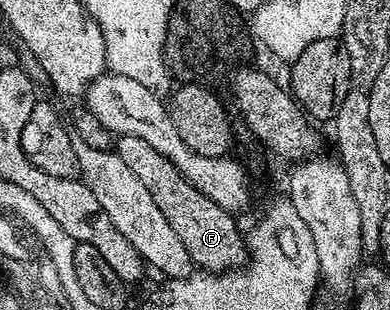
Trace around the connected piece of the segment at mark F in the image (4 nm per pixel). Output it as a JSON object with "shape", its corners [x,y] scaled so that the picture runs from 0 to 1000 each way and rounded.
{"shape":[[[323,435],[297,439],[295,484],[315,523],[336,542],[336,558],[356,571],[356,584],[387,623],[397,661],[408,661],[418,700],[428,700],[428,726],[449,739],[459,777],[479,790],[479,816],[490,816],[497,852],[513,871],[564,881],[618,868],[633,848],[633,771],[608,735],[600,684],[577,681],[541,635],[510,623],[459,545],[449,545],[431,513],[418,506],[400,481],[387,481],[367,442],[326,442]]]}

